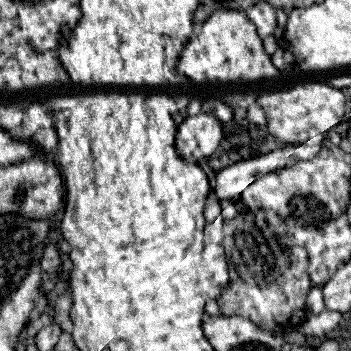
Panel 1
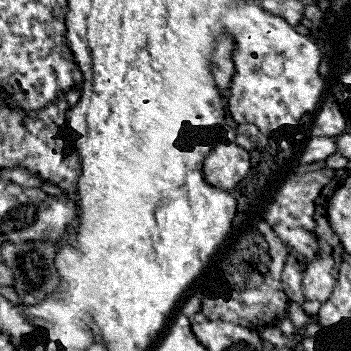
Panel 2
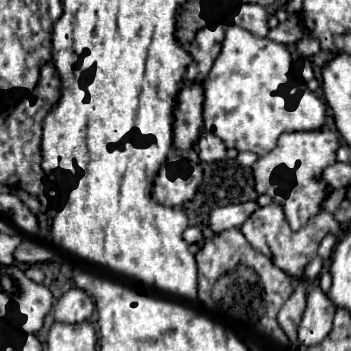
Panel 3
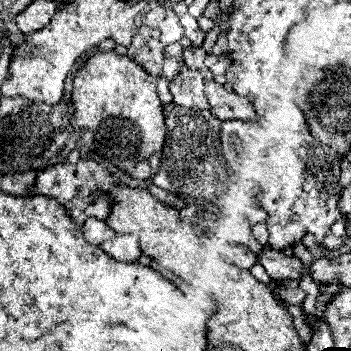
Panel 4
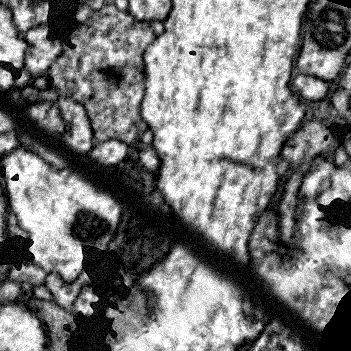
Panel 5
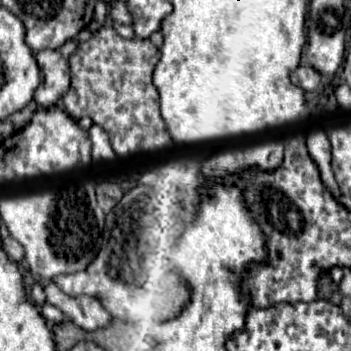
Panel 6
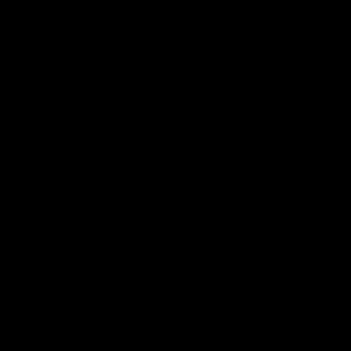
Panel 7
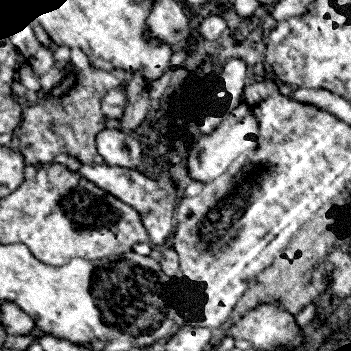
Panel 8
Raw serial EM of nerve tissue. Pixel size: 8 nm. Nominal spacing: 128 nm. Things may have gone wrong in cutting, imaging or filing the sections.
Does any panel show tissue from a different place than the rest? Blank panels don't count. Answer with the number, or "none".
4

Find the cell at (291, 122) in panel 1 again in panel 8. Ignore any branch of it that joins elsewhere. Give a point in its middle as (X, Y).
(57, 215)

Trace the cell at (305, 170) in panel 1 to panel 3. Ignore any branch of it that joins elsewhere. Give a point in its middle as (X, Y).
(268, 229)

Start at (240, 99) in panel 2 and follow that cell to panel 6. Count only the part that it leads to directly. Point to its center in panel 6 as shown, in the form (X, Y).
(52, 210)

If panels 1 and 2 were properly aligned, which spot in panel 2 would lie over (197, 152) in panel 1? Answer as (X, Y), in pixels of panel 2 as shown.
(236, 176)

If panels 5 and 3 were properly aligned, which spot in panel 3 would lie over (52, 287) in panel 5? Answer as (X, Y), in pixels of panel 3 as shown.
(253, 27)

